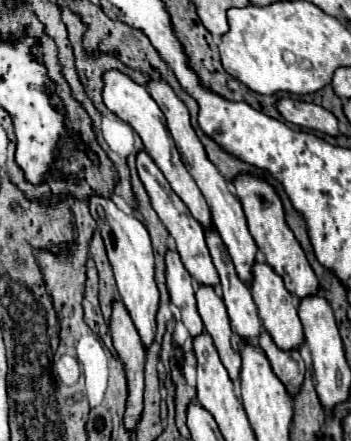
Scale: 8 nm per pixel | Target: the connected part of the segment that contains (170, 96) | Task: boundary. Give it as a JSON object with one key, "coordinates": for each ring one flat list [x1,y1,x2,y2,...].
{"coordinates":[[152,78,152,80,148,80,146,88,148,88,150,96,156,100,156,104,160,106,160,110,162,110,164,116,166,116,168,130,170,130,170,134,172,134,176,146,178,146,178,152,180,152,180,156,182,156,182,162,184,162,186,170,190,172,190,176,194,178,194,182,198,184,200,192,204,194,204,198,206,198,206,202,208,202,208,208,210,208,210,212,212,212,214,226,216,226,216,230,220,232,220,236,222,236,222,240,224,240,224,244,226,244,226,248,228,248,228,252,230,252,230,258,232,258,232,262,234,262,234,266,236,266,238,276,240,276,244,282,250,282,250,278,252,278,250,268,252,268,252,264,254,264,254,258,256,258,258,248,256,248,254,238,252,238,250,232,248,232,248,224,246,224,246,218,244,218,240,200,230,192,228,182,226,182,224,176,218,172,218,168,214,168,214,164,210,164,210,158,206,156,206,150,202,148,202,142,198,140,198,136,196,136,196,132,194,132,194,128,192,128,192,124,190,124,190,114,188,114,186,104,182,104,182,100,174,94,174,90,172,90,164,80,154,80,154,78]]}

